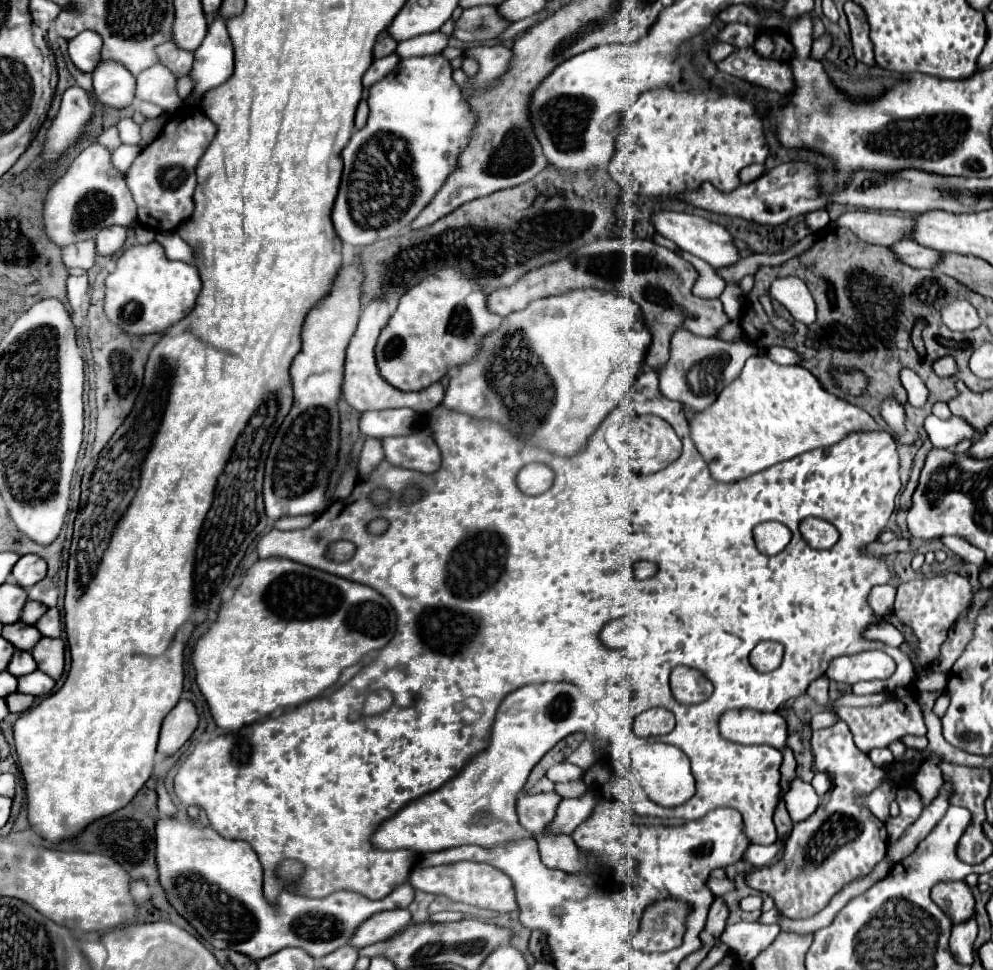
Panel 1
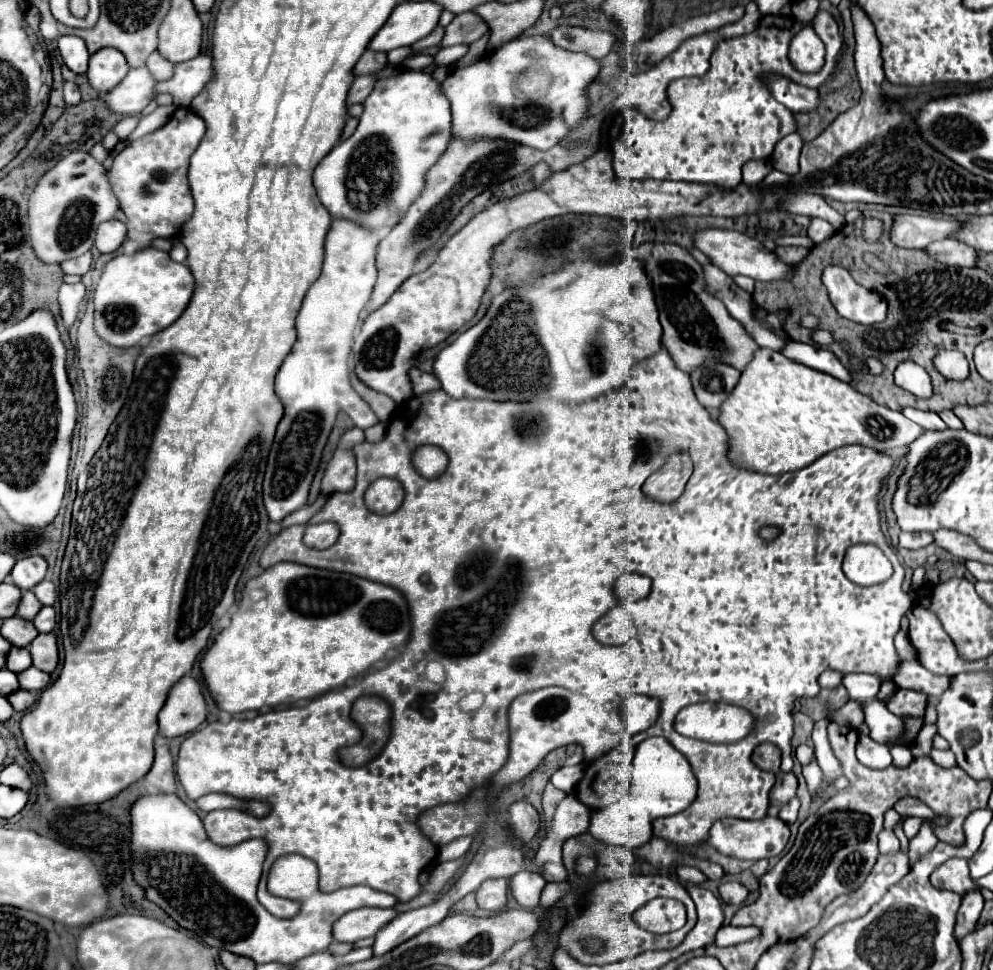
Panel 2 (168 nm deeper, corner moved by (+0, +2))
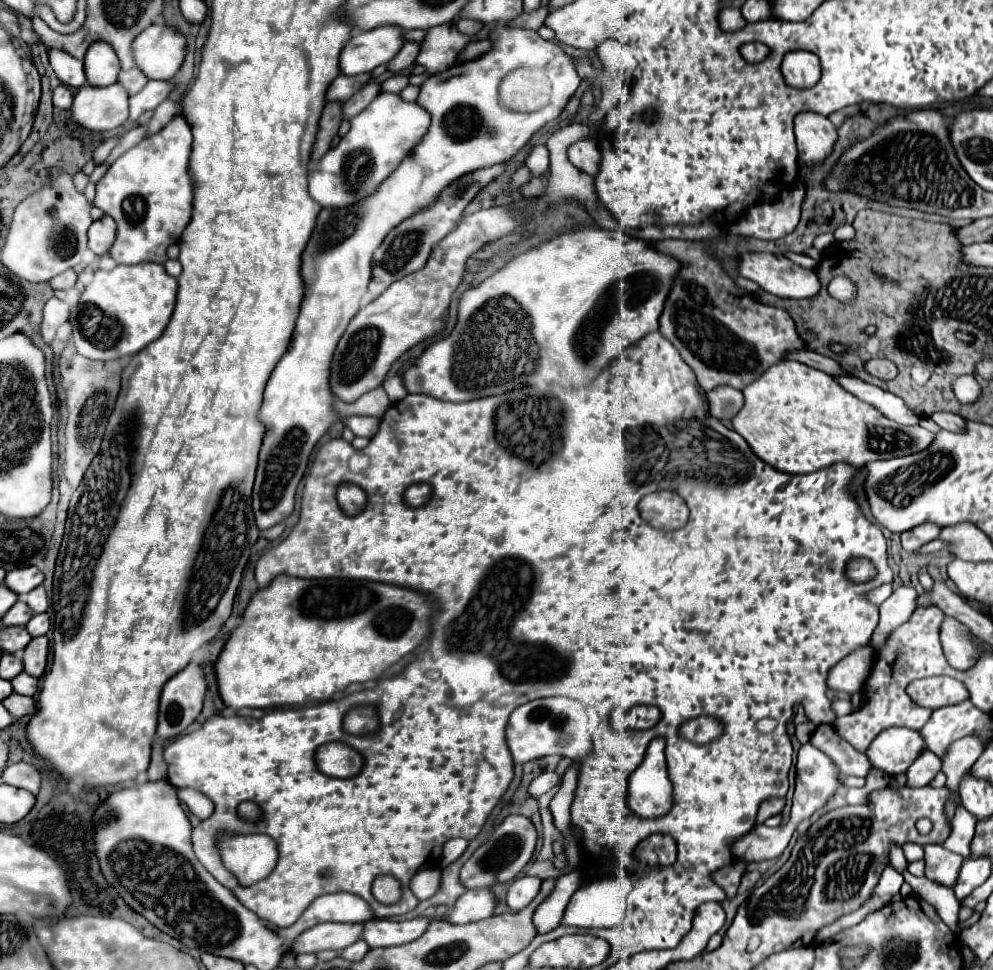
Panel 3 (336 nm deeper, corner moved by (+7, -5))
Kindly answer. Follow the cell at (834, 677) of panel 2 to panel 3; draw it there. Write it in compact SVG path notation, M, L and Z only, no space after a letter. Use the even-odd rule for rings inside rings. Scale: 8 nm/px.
M871 646L853 650L829 672L829 678L827 678L829 688L841 690L847 694L859 692L865 676L871 670L871 664L873 664L873 648Z

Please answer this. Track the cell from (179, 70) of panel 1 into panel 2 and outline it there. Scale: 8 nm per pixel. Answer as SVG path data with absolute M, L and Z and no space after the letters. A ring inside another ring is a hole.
M154 51L148 57L146 67L150 69L150 73L154 75L156 81L166 81L166 77L170 77L170 73L174 73L174 63L172 61L164 61L164 57L158 51Z

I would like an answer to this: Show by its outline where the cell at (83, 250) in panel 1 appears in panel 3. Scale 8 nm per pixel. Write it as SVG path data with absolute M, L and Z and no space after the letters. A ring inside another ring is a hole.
M65 270L63 274L55 276L49 284L51 284L53 290L67 290L67 288L75 286L75 280L77 280L77 274L73 270Z

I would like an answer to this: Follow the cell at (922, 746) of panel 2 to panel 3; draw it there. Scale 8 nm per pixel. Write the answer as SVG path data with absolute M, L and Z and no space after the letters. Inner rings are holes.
M925 750L907 770L907 786L911 788L919 788L919 786L927 786L935 776L937 772L941 770L941 760Z

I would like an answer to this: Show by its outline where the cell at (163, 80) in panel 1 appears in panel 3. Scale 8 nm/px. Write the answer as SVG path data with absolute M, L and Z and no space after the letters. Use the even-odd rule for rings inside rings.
M85 84L73 98L71 118L79 128L107 132L119 128L129 116L127 92L121 84L105 88Z

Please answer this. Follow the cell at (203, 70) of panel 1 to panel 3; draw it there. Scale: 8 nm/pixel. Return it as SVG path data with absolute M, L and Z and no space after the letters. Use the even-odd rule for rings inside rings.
M163 80L147 82L141 92L137 92L135 96L129 98L129 120L135 122L143 112L155 110L167 98L169 90L171 90L171 86Z

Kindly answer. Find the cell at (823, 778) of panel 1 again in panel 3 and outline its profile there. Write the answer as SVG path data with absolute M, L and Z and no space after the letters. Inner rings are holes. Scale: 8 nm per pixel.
M865 786L865 788L849 788L847 790L847 802L849 804L863 804L869 800L869 794L871 790Z

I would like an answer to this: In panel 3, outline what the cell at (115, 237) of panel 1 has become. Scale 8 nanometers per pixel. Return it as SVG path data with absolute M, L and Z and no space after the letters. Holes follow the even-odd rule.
M105 214L103 218L95 220L89 228L89 248L95 254L105 254L111 248L111 242L115 240L115 232L117 232L117 226L111 216Z

